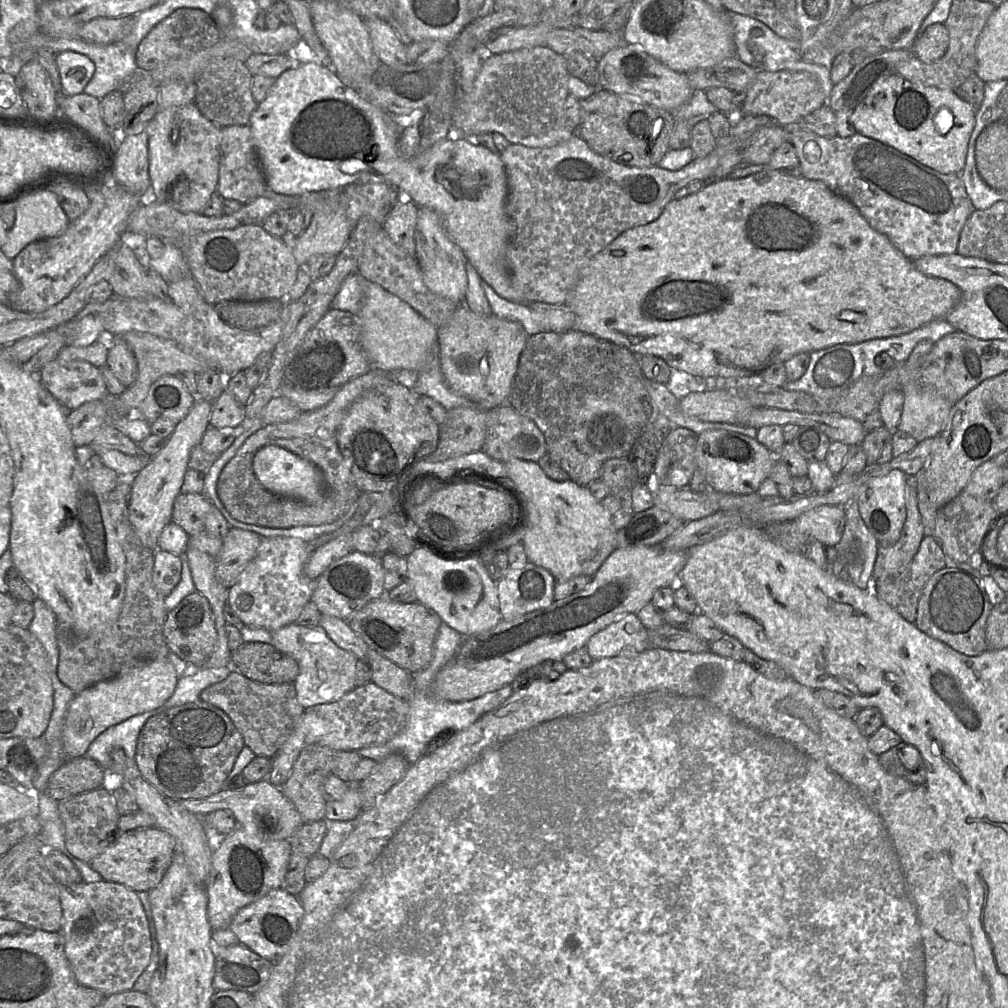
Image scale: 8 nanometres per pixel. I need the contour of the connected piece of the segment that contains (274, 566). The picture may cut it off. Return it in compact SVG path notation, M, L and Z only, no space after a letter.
M293 537L262 538L254 559L244 568L237 581L228 588L227 602L247 627L275 632L295 623L303 607L311 601L315 581L304 575L303 568L311 555L309 543Z

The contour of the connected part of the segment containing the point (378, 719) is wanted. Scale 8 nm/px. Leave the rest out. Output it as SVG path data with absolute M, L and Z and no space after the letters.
M366 682L337 701L305 708L293 731L272 758L272 770L266 779L282 787L300 752L309 745L343 751L359 751L364 747L383 745L401 733L409 719L408 700L396 697L373 682Z

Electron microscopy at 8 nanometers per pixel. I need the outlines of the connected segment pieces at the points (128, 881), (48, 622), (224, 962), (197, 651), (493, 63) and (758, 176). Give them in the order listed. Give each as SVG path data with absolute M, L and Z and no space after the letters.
M139 827L116 832L113 842L89 864L102 880L119 883L134 892L150 891L163 878L178 850L178 841L167 830L157 827Z
M36 597L35 600L32 602L33 610L34 610L34 617L30 623L29 630L39 642L42 644L43 648L47 653L47 657L50 663L50 677L51 671L57 671L58 660L59 660L59 650L57 645L57 638L56 638L56 623L57 618L52 610L48 607L48 605L40 598Z
M241 943L215 947L215 956L215 991L238 990L255 994L269 979L274 965Z
M198 590L187 595L175 608L168 611L164 623L164 638L170 653L176 654L191 666L202 667L210 657L217 644L215 619L208 599Z
M536 46L531 48L523 48L510 52L503 52L499 54L487 55L482 63L481 69L477 74L473 85L469 92L457 98L452 116L452 133L458 133L461 137L466 139L474 139L477 135L482 133L501 133L510 143L522 144L528 147L552 147L563 141L570 139L572 136L577 135L578 127L572 128L569 125L569 120L566 116L565 103L567 98L571 95L569 91L568 81L571 74L568 70L567 61L562 54L557 53L548 46Z
M766 166L747 177L722 179L706 184L694 194L673 198L656 220L622 232L582 268L579 280L565 304L575 314L573 330L626 347L637 356L660 357L674 372L685 372L701 378L755 380L769 366L784 363L797 354L809 354L837 344L898 336L935 319L946 319L961 298L961 290L952 282L917 270L912 259L905 256L885 235L873 229L849 200L834 193L825 183L801 175L794 177L783 169Z

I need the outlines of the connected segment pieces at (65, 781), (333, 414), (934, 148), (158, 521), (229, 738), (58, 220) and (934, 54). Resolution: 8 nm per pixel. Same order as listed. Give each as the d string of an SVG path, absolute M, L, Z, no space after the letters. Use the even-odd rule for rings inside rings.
M83 755L67 760L49 778L42 793L60 801L72 795L103 787L106 772L95 760Z
M370 367L365 373L340 387L337 394L324 406L302 412L288 422L265 425L250 435L225 465L217 482L218 496L231 516L246 524L287 529L331 523L345 514L349 507L357 502L361 492L339 448L337 439L339 427L350 406L361 395L373 388L390 383L393 375L394 373ZM267 445L285 448L317 466L324 476L325 496L319 502L312 504L281 497L265 489L255 476L253 458L258 450Z
M892 74L874 83L865 98L852 110L851 121L858 134L891 146L940 173L959 175L965 166L976 109L960 98L954 89L926 86L900 74Z
M196 399L188 414L175 425L173 433L161 451L151 458L141 471L131 477L128 520L143 545L150 550L158 549L161 532L172 522L174 501L181 494L191 450L200 444L207 426L210 425L211 411L212 401Z
M198 700L150 717L142 727L136 763L142 777L173 799L201 799L225 788L235 760L245 746L240 731L221 709Z
M30 189L15 203L15 223L12 228L8 229L7 241L1 250L7 258L13 260L30 243L63 234L68 228L69 222L57 196L52 191Z
M944 23L929 25L920 32L912 45L916 57L924 63L938 61L946 53L949 46L949 34Z

